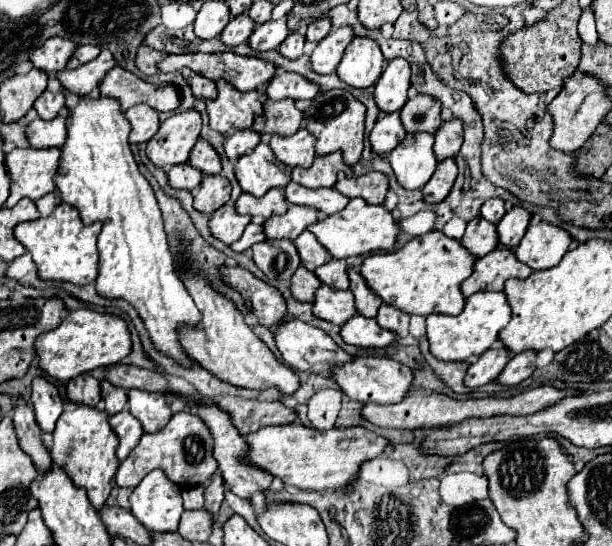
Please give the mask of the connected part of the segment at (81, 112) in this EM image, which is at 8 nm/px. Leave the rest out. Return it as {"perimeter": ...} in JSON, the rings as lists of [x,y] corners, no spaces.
{"perimeter":[[[78,96],[76,106],[68,112],[68,140],[62,146],[56,188],[60,190],[62,202],[80,210],[84,224],[96,220],[104,224],[98,236],[100,272],[96,290],[106,298],[128,300],[144,320],[154,346],[176,358],[182,366],[188,366],[190,358],[178,344],[176,326],[182,322],[196,324],[200,312],[182,280],[174,274],[174,262],[154,190],[140,174],[130,150],[130,120],[124,116],[116,98],[102,96]]]}

